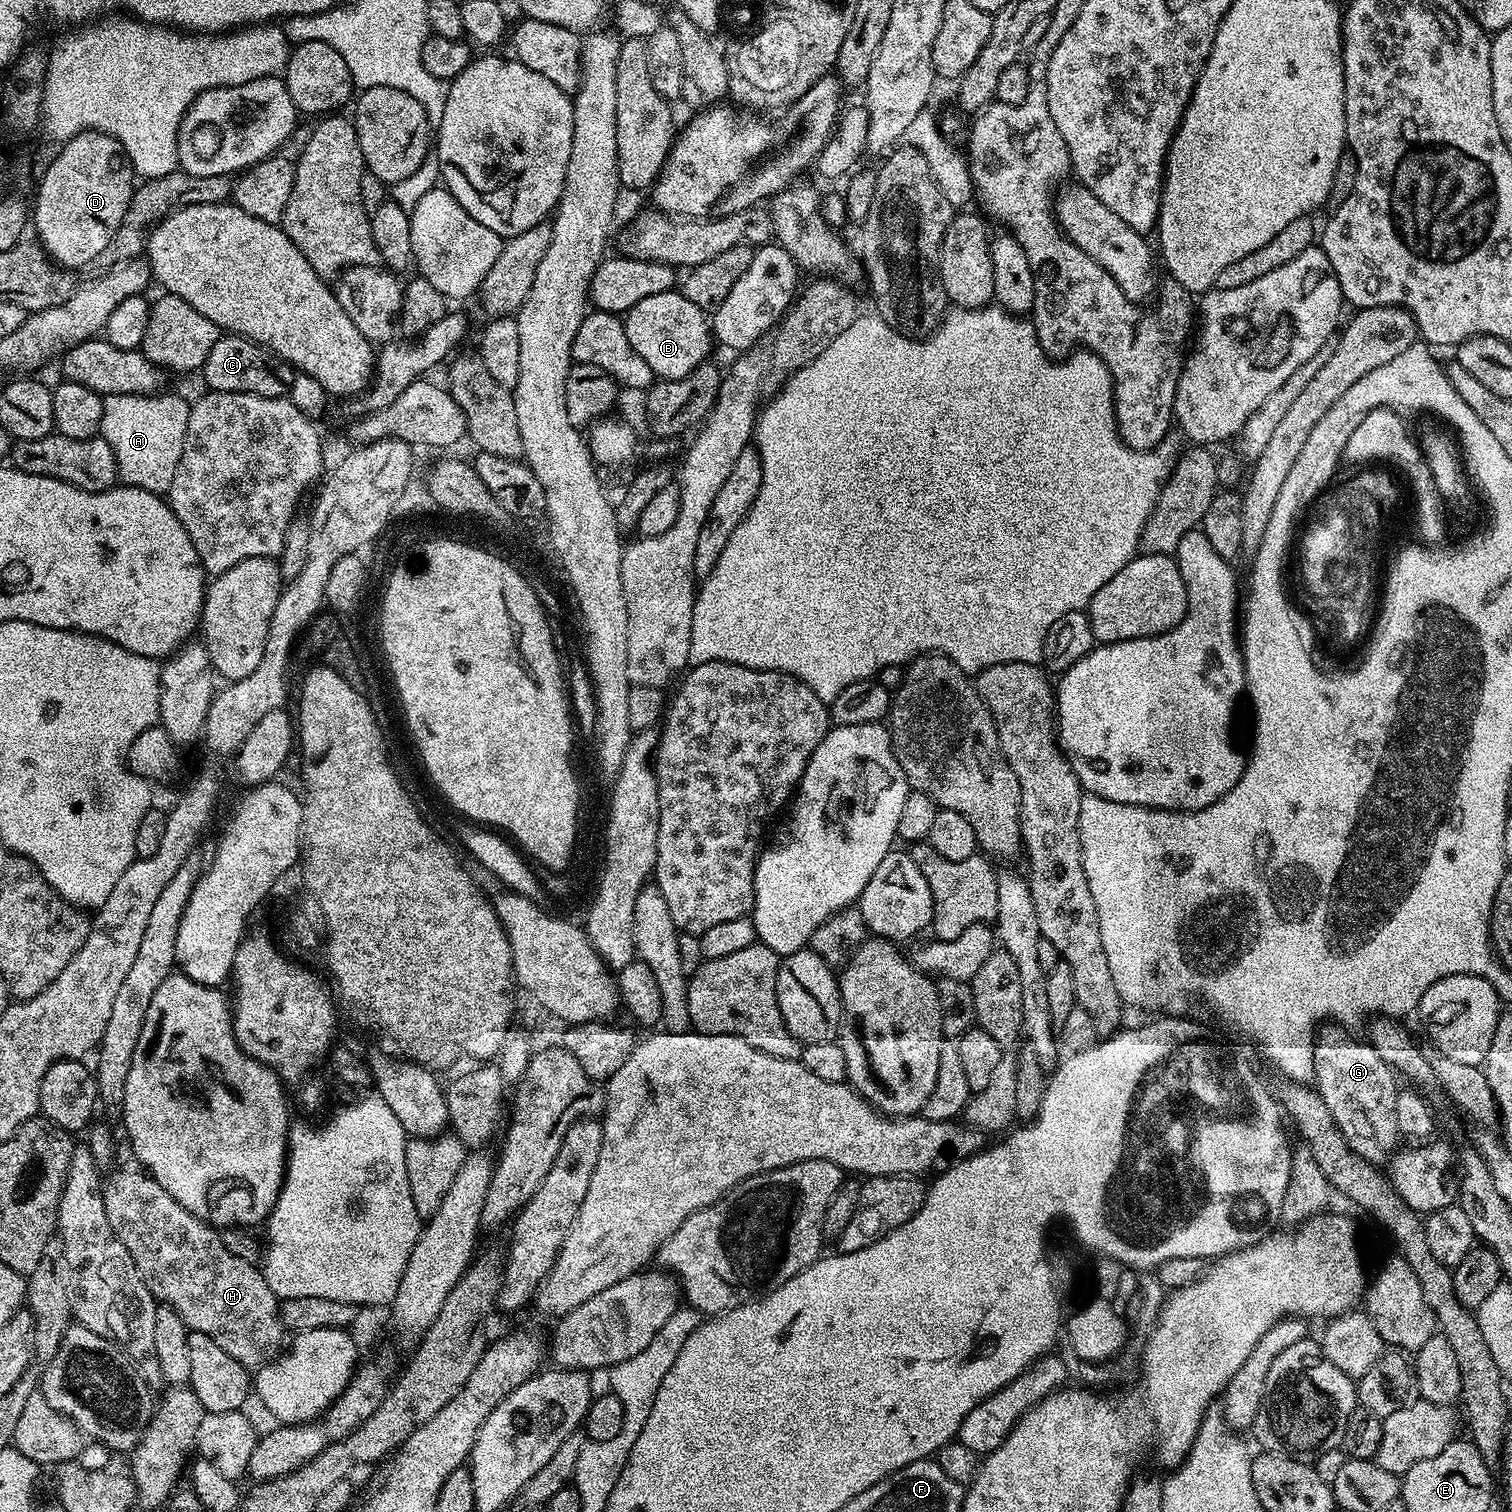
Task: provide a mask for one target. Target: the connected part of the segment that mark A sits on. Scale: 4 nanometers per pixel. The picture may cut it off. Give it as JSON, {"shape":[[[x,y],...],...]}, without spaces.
{"shape":[[[166,392],[148,395],[110,395],[103,402],[102,422],[100,433],[104,440],[114,451],[117,477],[121,483],[129,487],[144,488],[156,495],[165,495],[173,484],[174,473],[178,462],[188,443],[185,438],[189,424],[191,405],[189,401]]]}

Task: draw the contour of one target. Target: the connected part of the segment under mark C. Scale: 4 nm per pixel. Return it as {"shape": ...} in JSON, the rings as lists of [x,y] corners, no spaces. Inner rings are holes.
{"shape":[[[224,334],[214,344],[214,350],[210,350],[202,375],[208,383],[207,387],[214,392],[241,392],[278,398],[287,397],[291,393],[294,369],[292,365],[281,362],[253,340],[235,334]]]}

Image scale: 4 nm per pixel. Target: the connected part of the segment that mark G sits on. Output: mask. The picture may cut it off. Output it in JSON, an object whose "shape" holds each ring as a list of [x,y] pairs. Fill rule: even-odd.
{"shape":[[[1343,1027],[1327,1028],[1330,1028],[1327,1032],[1320,1030],[1315,1033],[1314,1047],[1310,1052],[1310,1062],[1315,1071],[1326,1066],[1326,1090],[1321,1091],[1326,1110],[1330,1110],[1342,1138],[1346,1138],[1354,1154],[1366,1158],[1369,1164],[1383,1165],[1397,1151],[1396,1140],[1401,1139],[1398,1118],[1394,1115],[1397,1073],[1378,1058],[1371,1044],[1347,1036]]]}

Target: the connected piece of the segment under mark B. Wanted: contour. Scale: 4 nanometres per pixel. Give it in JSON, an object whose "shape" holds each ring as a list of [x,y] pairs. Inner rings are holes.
{"shape":[[[680,290],[650,294],[650,298],[642,298],[642,302],[623,313],[622,319],[630,346],[646,358],[653,377],[660,380],[686,378],[686,374],[709,359],[708,351],[714,348],[714,337],[705,309],[694,306],[694,302],[690,302],[690,298],[686,298]]]}

